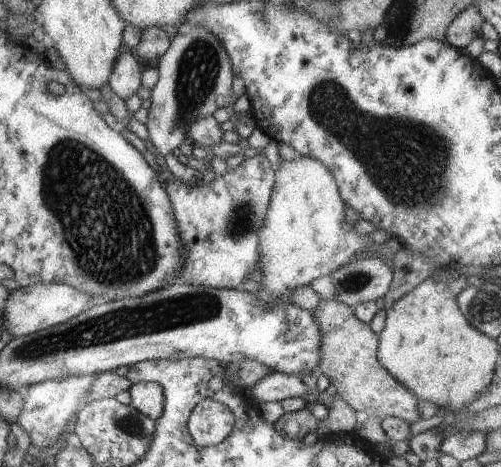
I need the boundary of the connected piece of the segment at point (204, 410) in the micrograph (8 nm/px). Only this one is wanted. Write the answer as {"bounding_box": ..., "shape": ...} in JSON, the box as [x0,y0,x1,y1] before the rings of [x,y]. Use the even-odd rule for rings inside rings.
{"bounding_box":[187,398,235,447],"shape":[[[206,398],[193,407],[187,428],[199,447],[207,447],[224,441],[233,430],[234,422],[235,417],[229,407]]]}

